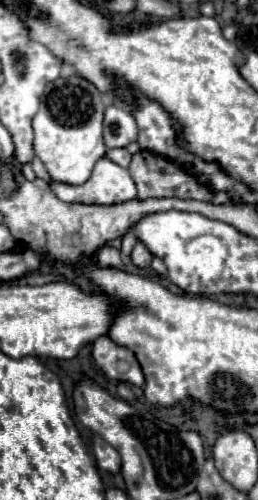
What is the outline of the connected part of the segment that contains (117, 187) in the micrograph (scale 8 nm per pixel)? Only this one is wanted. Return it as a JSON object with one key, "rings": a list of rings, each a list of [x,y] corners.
{"rings":[[[108,156],[100,158],[92,170],[92,176],[80,184],[60,184],[50,178],[44,164],[34,158],[32,168],[36,176],[48,182],[50,190],[64,202],[80,202],[80,204],[118,204],[136,198],[136,186],[130,178],[128,170],[112,162]]]}

